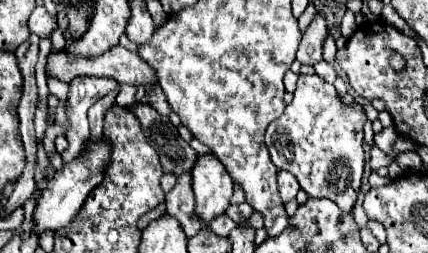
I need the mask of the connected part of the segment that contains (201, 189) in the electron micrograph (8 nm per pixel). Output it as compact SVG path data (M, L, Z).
M202 155L192 169L192 189L196 197L196 215L210 227L210 221L224 215L230 207L232 177L214 155Z

